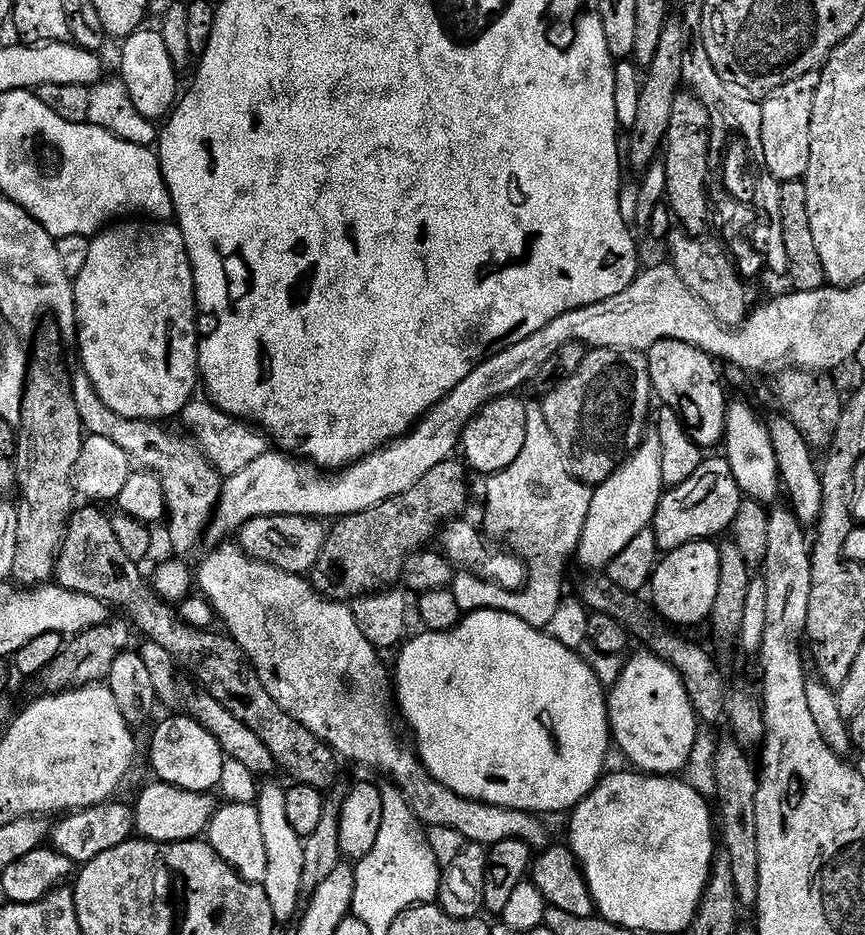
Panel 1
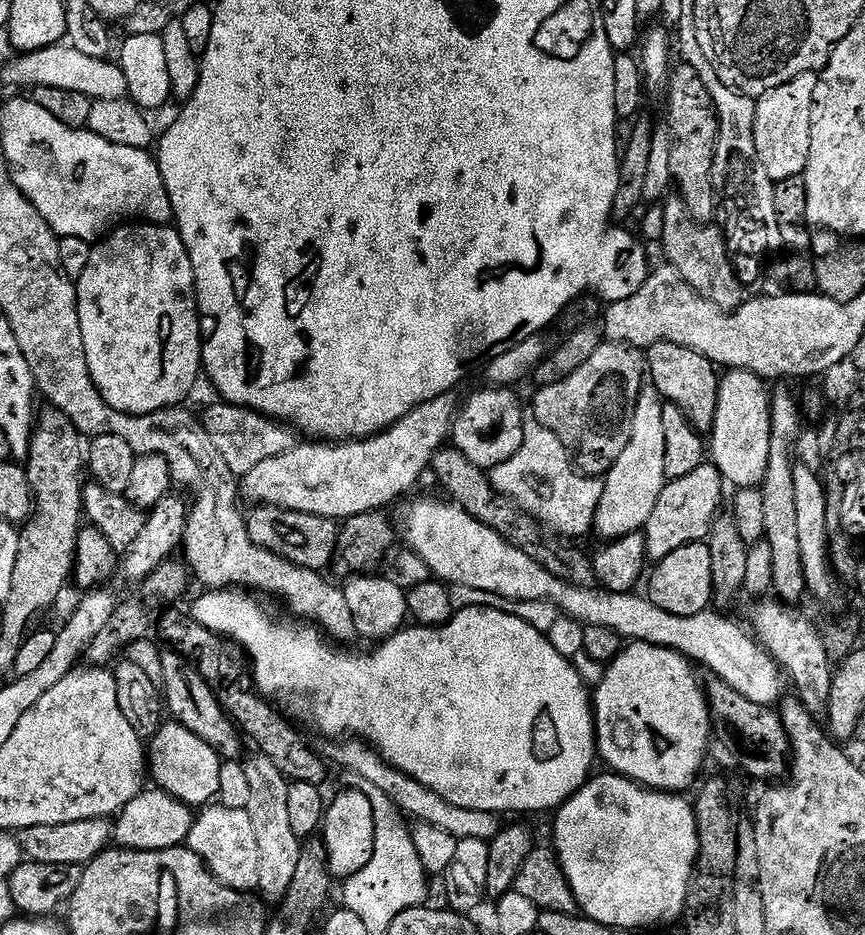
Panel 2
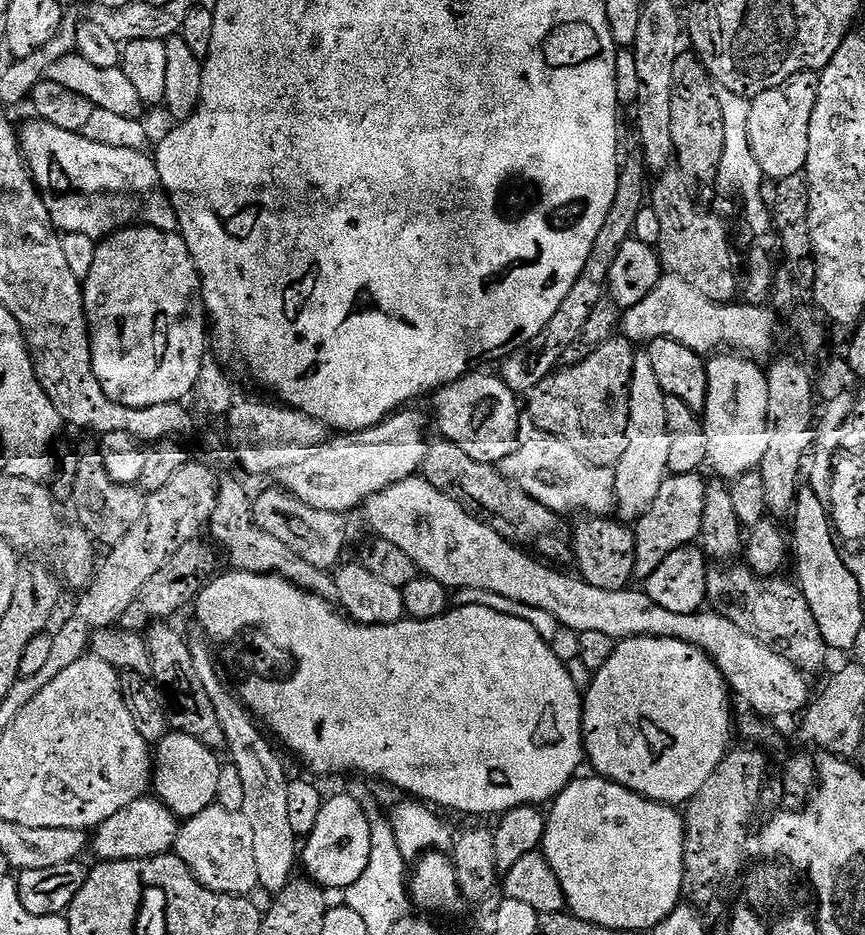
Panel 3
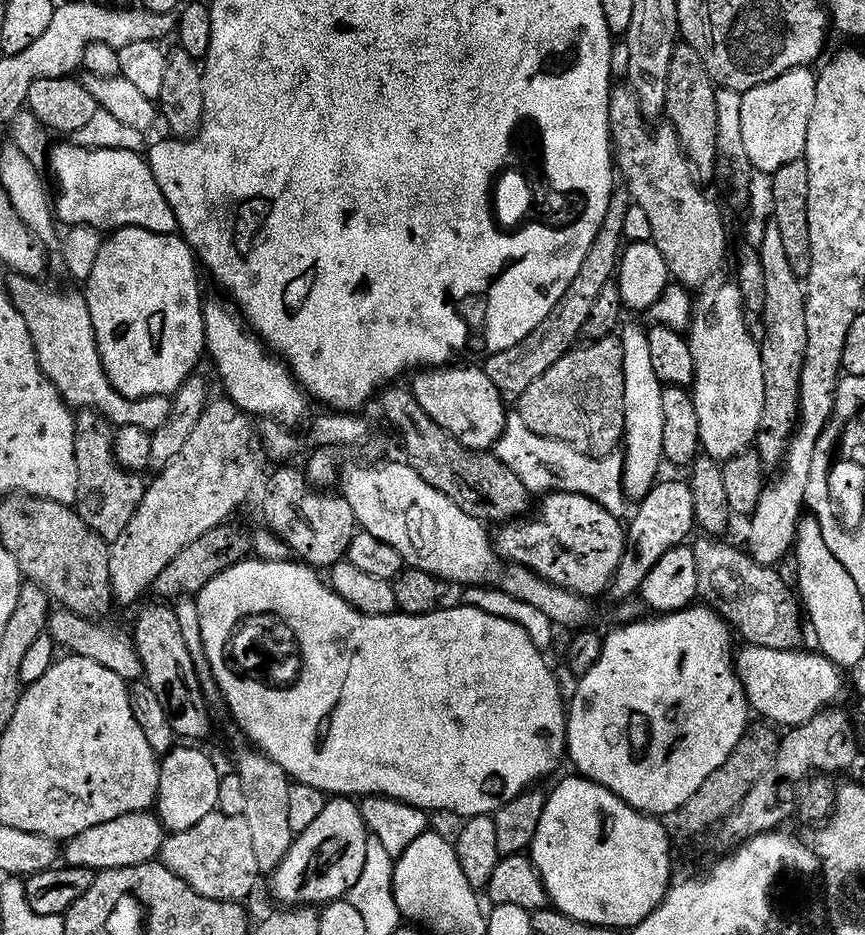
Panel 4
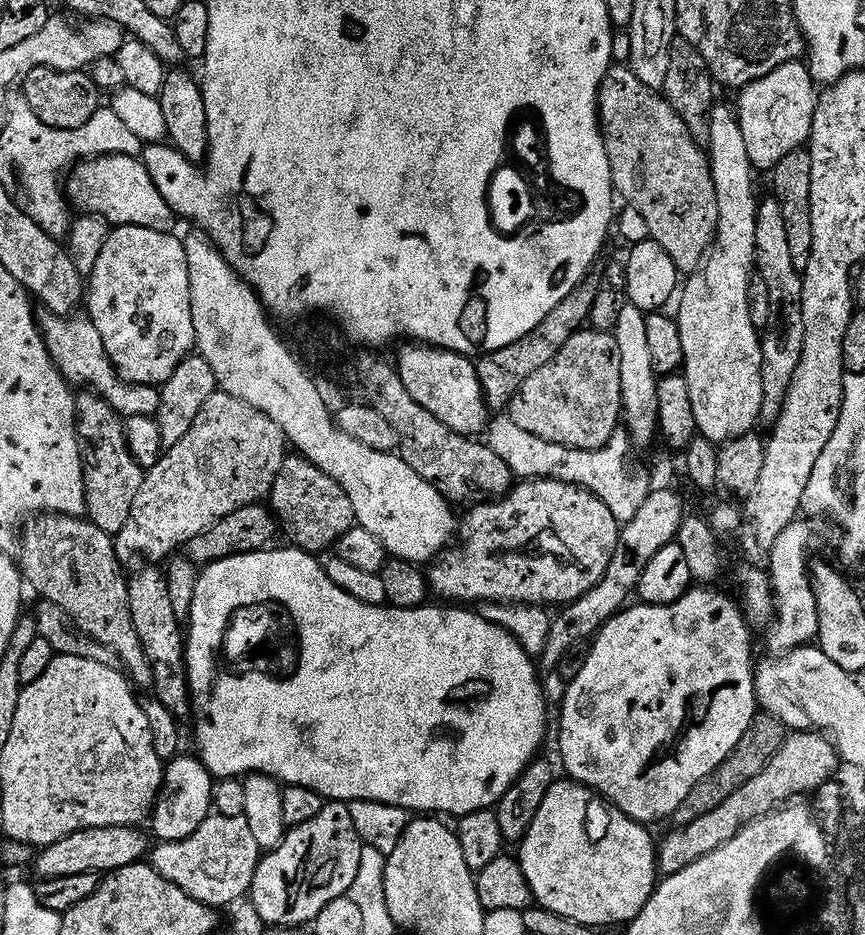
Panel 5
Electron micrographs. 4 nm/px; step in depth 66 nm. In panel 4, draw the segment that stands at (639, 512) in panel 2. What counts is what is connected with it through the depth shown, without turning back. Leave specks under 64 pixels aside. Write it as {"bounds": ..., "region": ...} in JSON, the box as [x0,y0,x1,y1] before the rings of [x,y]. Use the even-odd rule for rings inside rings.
{"bounds":[618,324,665,502],"region":[[[627,324],[623,325],[618,336],[622,346],[622,374],[626,374],[626,426],[622,441],[624,492],[629,501],[639,502],[645,500],[650,490],[656,487],[661,475],[660,464],[665,463],[662,450],[665,424],[662,394],[665,385],[661,384],[658,373],[654,370],[648,328],[640,324]]]}

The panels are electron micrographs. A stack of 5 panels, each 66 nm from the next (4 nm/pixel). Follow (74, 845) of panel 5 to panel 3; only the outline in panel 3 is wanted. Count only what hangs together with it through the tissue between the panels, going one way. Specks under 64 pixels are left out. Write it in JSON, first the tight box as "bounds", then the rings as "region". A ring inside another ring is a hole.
{"bounds":[90,798,181,861],"region":[[[141,798],[130,802],[130,806],[122,806],[118,814],[113,814],[112,817],[106,818],[106,822],[98,825],[91,837],[90,848],[100,855],[101,861],[141,860],[162,856],[173,851],[181,825],[177,816],[160,800]]]}

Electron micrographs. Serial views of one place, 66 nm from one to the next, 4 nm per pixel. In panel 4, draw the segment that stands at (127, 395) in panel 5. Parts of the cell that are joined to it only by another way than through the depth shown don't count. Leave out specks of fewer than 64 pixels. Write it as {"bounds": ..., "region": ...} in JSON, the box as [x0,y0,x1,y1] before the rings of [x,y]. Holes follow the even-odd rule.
{"bounds":[7,274,172,433],"region":[[[17,274],[9,275],[9,277],[7,299],[12,301],[15,315],[20,317],[23,327],[28,331],[34,342],[34,350],[38,354],[38,362],[42,366],[46,378],[56,387],[58,394],[69,408],[73,410],[93,408],[98,414],[105,416],[116,428],[138,426],[150,433],[156,432],[158,426],[162,426],[162,422],[166,422],[166,418],[170,416],[172,409],[172,402],[169,397],[144,396],[140,400],[131,400],[122,394],[118,394],[118,390],[114,390],[114,386],[102,366],[102,358],[94,334],[94,322],[90,322],[88,297],[83,291],[59,292],[58,289],[43,284],[44,280],[40,278]]]}

